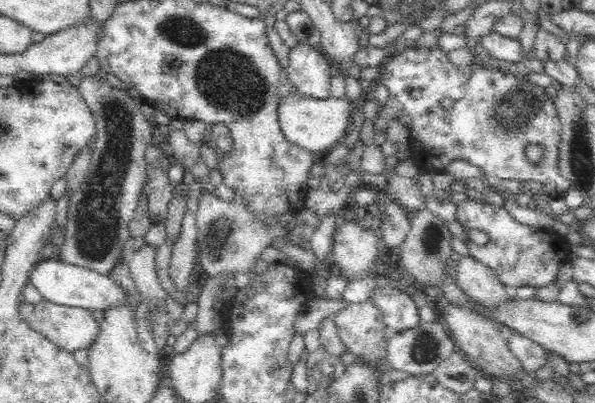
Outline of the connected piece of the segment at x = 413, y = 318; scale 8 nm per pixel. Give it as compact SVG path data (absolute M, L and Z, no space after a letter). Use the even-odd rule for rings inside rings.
M384 286L377 287L371 301L381 310L384 325L401 333L419 325L418 304L405 291Z

